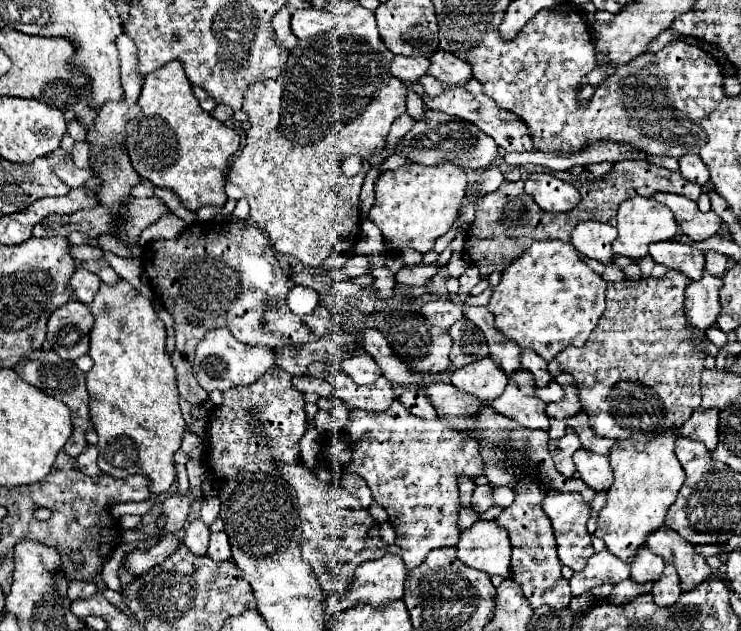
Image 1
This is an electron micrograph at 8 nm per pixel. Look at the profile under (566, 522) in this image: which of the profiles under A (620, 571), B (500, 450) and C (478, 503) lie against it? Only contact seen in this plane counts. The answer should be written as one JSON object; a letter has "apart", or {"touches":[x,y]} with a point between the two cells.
{"A":{"touches":[586,563]},"B":{"touches":[572,491]},"C":"apart"}

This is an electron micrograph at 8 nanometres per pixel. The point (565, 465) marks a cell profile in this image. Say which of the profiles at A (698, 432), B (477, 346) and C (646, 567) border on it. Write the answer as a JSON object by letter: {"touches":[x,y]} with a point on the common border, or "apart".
{"A":"apart","B":"apart","C":"apart"}

